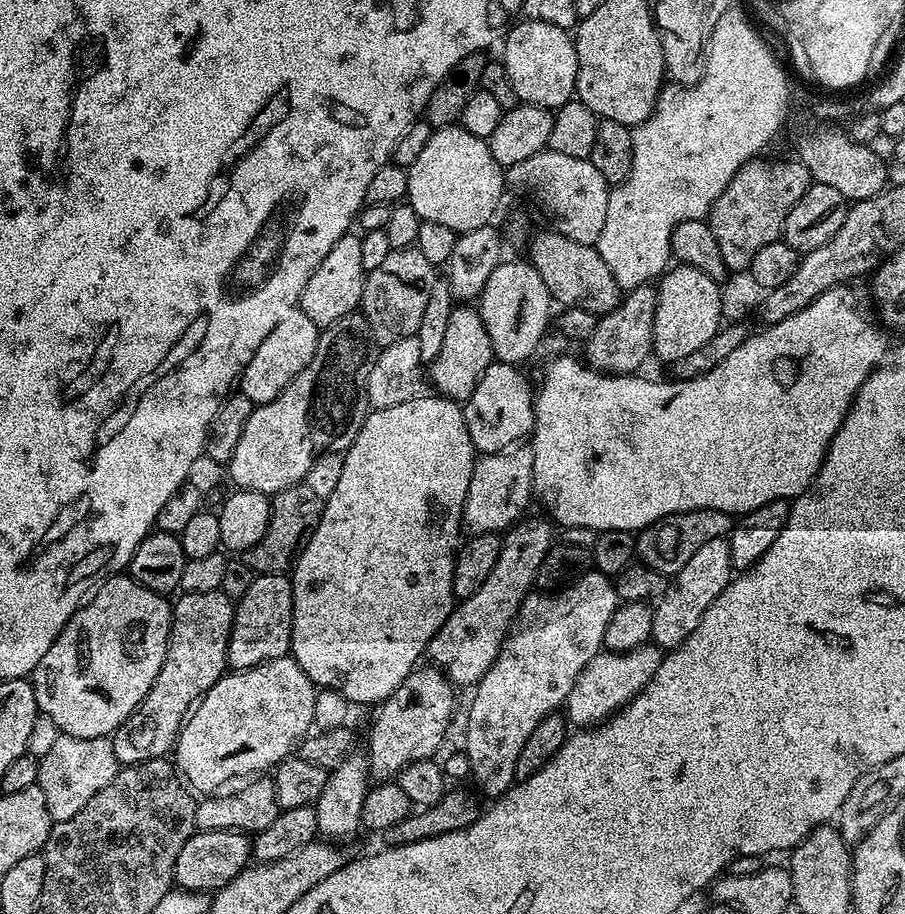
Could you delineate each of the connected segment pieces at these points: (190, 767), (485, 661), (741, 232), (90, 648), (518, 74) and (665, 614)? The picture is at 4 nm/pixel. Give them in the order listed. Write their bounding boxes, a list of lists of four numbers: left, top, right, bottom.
[[174,655,318,794],[427,519,553,689],[706,158,812,273],[30,574,171,737],[502,18,578,110],[652,539,734,650]]

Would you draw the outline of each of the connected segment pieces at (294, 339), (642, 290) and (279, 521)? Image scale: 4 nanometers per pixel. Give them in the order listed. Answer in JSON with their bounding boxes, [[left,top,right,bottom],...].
[[239,310,321,406],[586,284,656,376],[242,482,325,576]]

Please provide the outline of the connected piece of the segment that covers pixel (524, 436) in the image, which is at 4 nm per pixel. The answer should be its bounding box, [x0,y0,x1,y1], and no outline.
[463,362,536,453]

